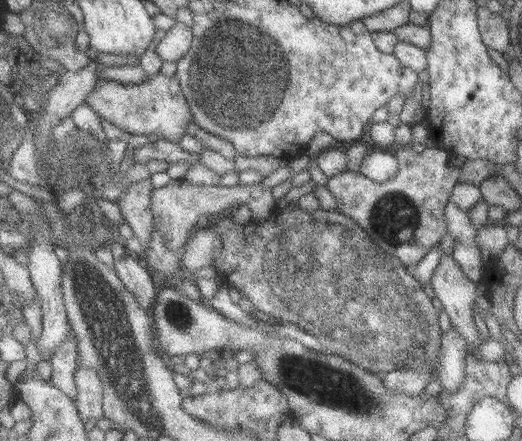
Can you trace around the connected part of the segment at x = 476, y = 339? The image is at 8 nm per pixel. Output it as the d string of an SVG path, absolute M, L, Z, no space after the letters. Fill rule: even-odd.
M453 255L441 257L440 264L432 275L431 284L433 295L438 298L443 309L447 312L447 316L449 316L450 324L452 325L451 329L459 332L473 351L477 347L481 347L484 339L479 335L475 319L473 319L473 306L475 306L477 301L477 284L467 278L467 275L463 273Z

